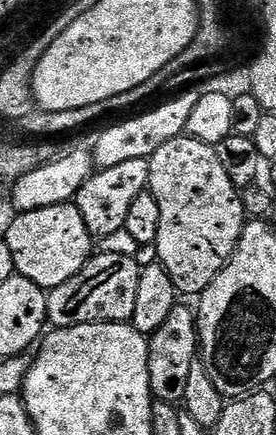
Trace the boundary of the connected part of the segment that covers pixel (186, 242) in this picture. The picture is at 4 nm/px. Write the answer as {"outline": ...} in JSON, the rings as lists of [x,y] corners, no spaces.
{"outline":[[[187,134],[161,145],[148,161],[148,190],[160,207],[160,230],[154,245],[154,252],[158,254],[157,261],[168,271],[181,295],[201,295],[229,262],[243,234],[248,215],[241,193],[222,167],[217,149]]]}

